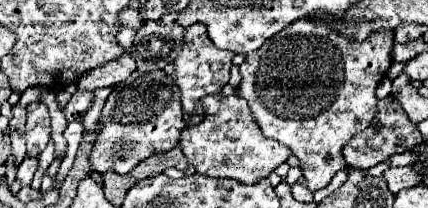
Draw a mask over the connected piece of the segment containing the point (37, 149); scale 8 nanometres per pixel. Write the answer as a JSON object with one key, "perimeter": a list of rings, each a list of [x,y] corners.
{"perimeter":[[[32,102],[28,106],[26,142],[28,142],[28,152],[26,152],[28,156],[38,156],[50,142],[50,114],[46,104],[42,102]]]}

